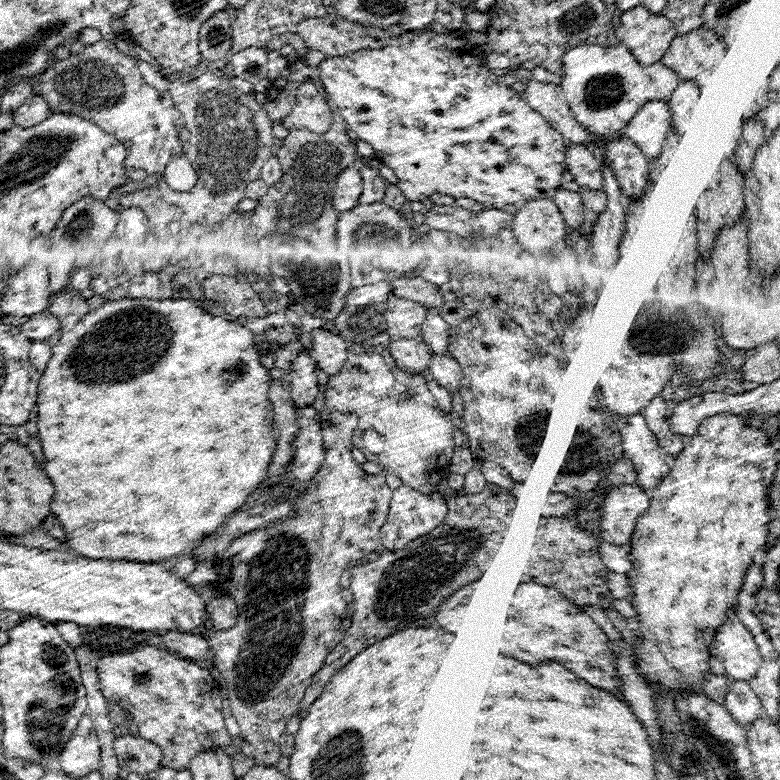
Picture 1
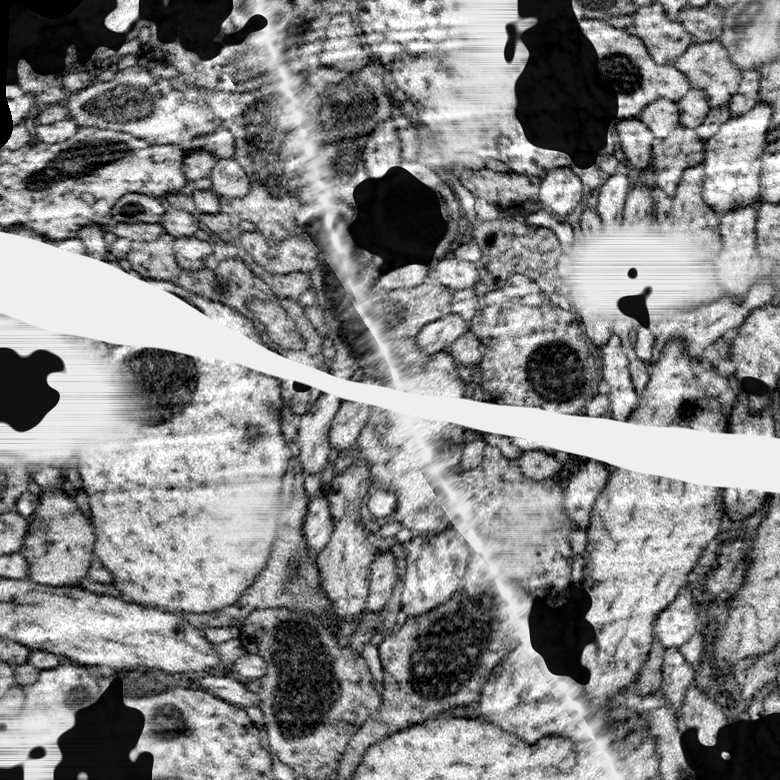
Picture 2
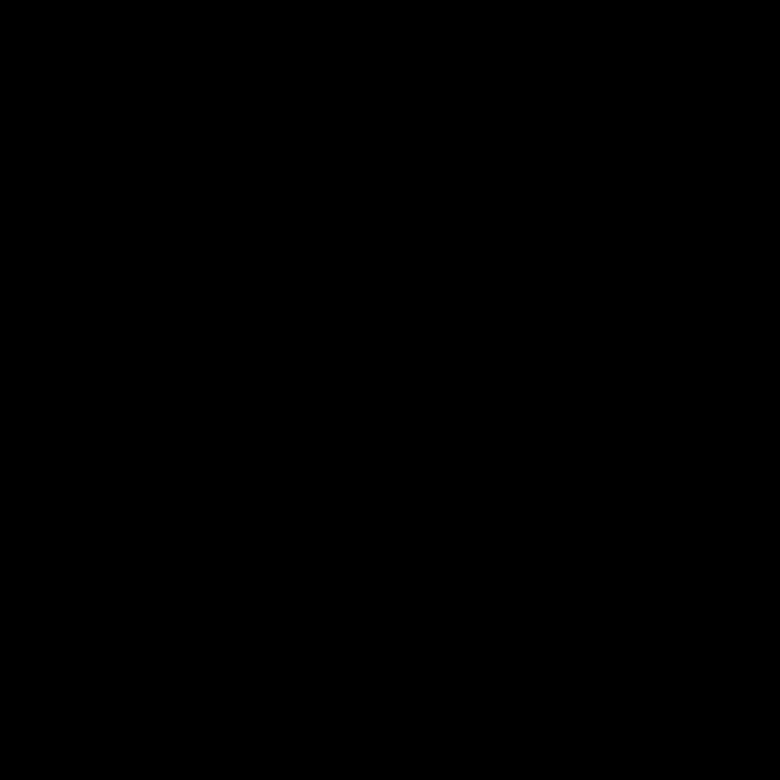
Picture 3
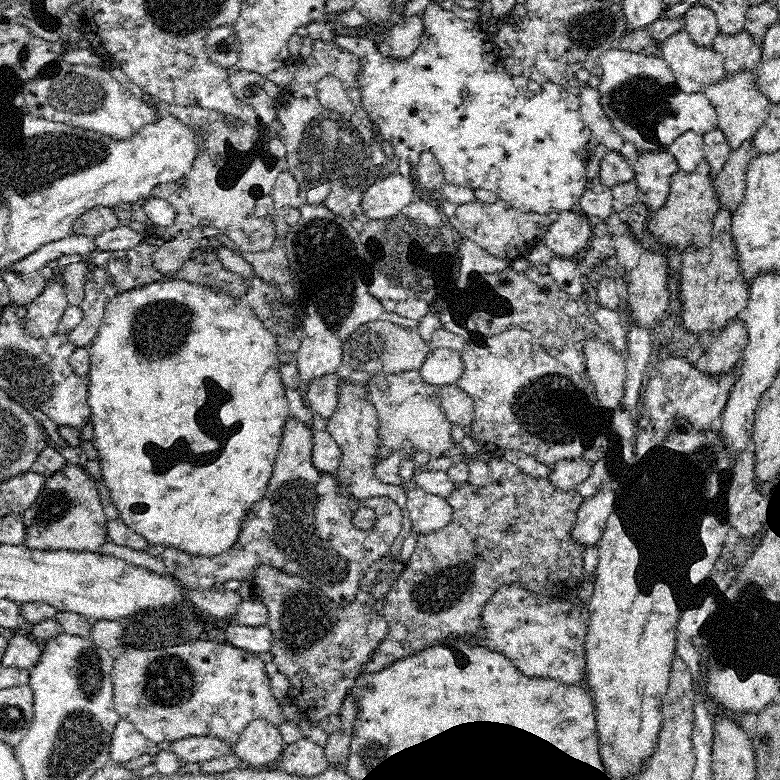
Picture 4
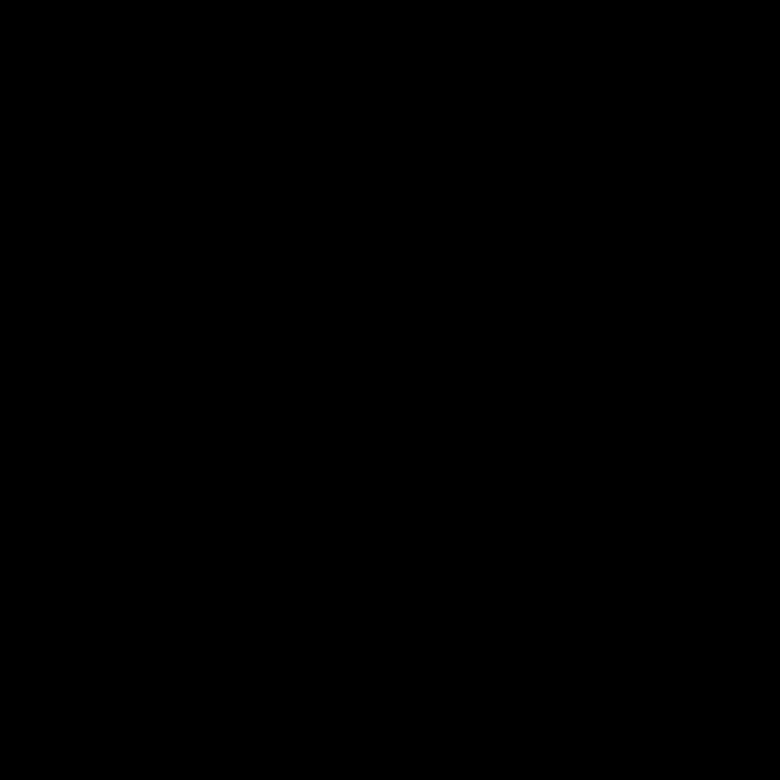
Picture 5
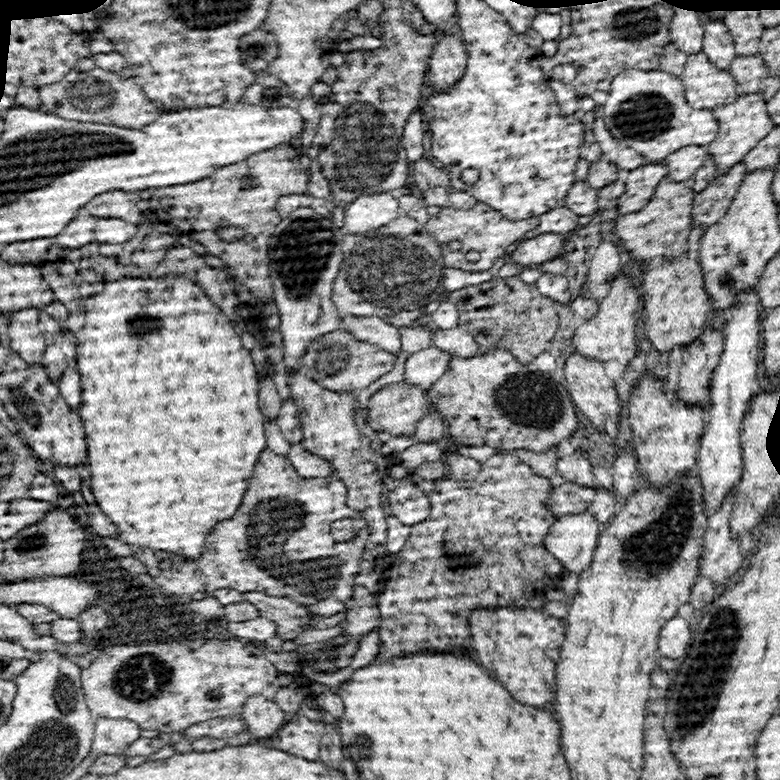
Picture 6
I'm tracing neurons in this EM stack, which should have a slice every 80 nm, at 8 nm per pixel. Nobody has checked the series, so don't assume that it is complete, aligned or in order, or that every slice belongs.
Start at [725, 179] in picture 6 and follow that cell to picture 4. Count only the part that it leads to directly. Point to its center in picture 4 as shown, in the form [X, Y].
[730, 183]

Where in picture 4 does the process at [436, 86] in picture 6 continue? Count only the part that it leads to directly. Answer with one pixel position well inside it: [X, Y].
[406, 37]

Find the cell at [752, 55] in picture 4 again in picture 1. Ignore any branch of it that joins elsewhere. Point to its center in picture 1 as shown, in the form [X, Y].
[686, 13]

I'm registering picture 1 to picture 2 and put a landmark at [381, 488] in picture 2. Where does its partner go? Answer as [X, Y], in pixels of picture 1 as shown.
[372, 428]

